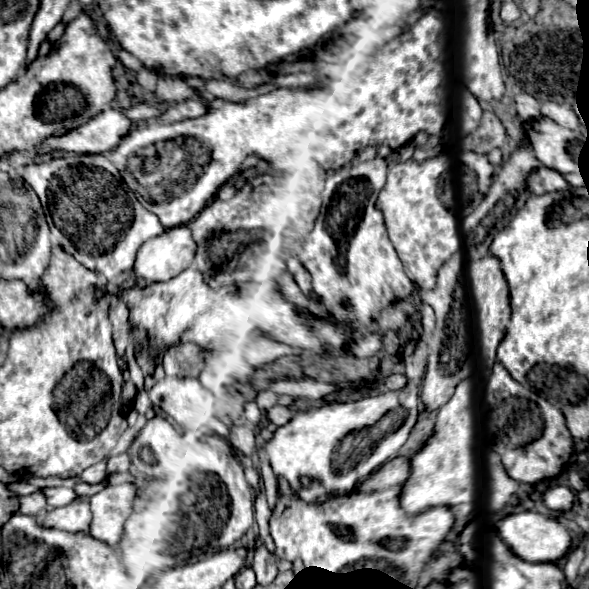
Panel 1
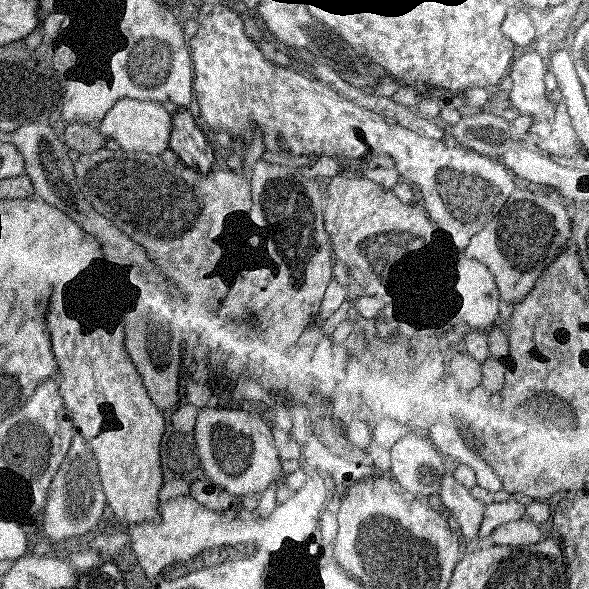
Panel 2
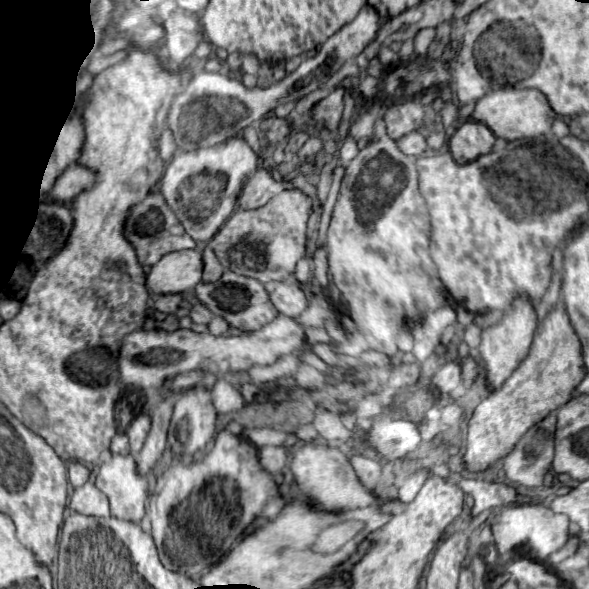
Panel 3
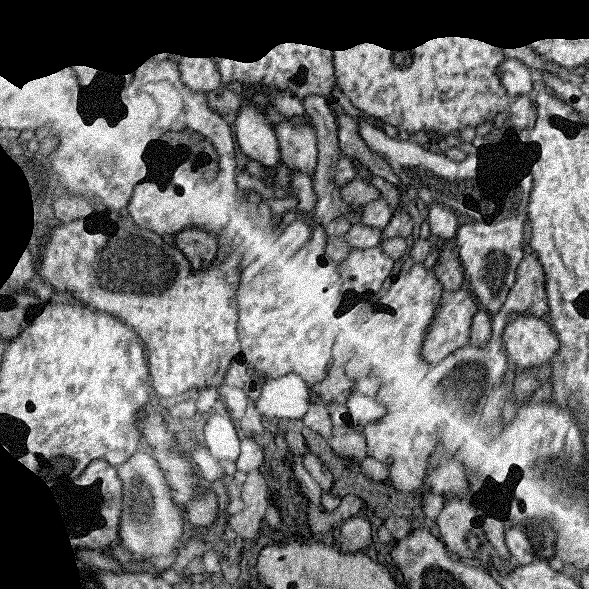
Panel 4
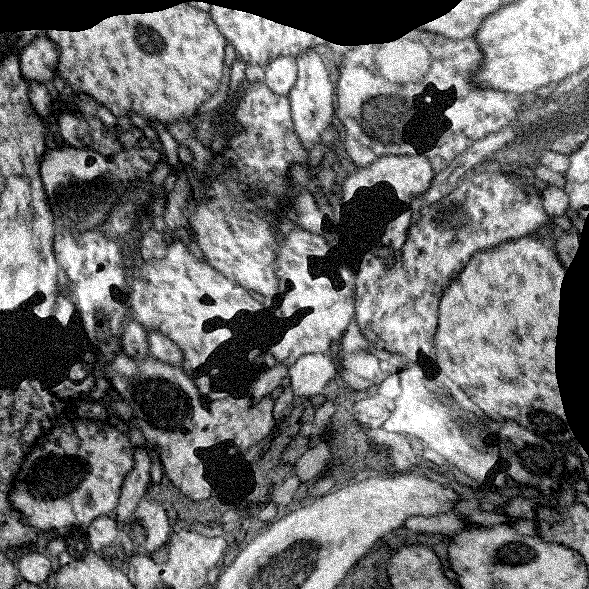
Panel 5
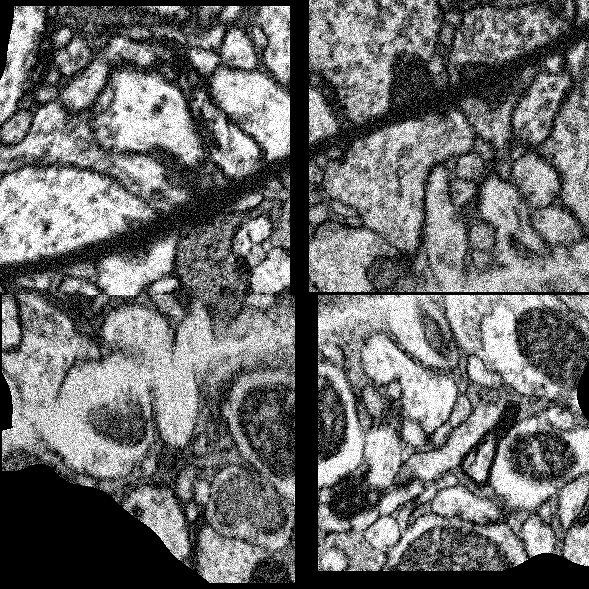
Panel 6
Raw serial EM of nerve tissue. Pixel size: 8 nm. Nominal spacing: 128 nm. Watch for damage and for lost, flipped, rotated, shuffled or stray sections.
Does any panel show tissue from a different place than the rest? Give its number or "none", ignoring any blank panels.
none

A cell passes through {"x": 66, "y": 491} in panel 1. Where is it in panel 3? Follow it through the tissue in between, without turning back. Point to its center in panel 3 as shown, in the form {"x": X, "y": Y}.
{"x": 126, "y": 492}

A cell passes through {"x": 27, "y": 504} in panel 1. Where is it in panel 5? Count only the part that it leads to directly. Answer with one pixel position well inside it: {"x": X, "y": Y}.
{"x": 35, "y": 568}

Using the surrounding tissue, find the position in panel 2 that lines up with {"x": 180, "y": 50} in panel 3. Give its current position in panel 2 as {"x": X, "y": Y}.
{"x": 524, "y": 87}

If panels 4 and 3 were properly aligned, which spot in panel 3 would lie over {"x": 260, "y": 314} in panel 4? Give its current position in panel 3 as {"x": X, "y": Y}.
{"x": 399, "y": 223}

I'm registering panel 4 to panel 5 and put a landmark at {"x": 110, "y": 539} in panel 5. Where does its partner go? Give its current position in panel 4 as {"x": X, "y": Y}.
{"x": 505, "y": 551}

